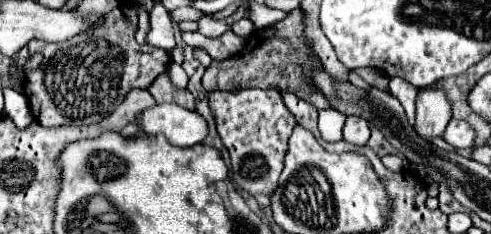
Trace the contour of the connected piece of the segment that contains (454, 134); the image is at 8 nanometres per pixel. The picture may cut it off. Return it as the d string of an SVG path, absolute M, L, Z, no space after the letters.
M451 119L449 125L447 125L447 129L445 129L445 133L441 135L441 139L445 139L457 151L459 149L469 149L475 143L475 131L469 127L467 121Z

